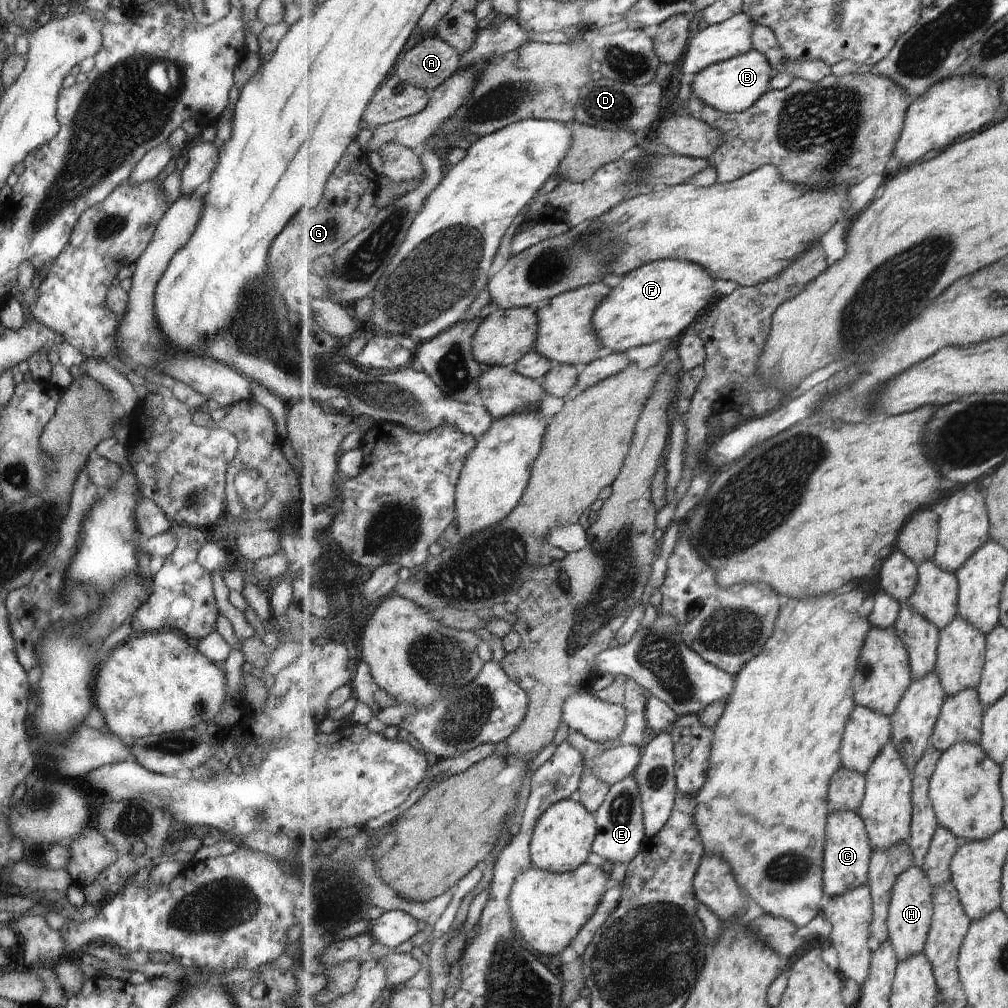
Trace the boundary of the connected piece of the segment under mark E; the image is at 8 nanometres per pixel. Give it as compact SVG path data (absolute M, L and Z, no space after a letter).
M634 776L611 786L605 802L596 812L597 830L593 843L593 852L611 863L630 863L643 847L646 838L644 825L644 808L640 786Z

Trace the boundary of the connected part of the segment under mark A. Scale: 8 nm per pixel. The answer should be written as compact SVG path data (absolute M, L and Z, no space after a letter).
M429 36L408 50L395 74L414 87L433 92L462 65L462 56L439 36Z

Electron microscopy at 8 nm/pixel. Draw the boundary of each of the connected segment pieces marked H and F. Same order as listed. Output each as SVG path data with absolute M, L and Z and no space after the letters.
M917 866L907 869L897 879L892 892L888 929L899 962L905 962L925 950L934 919L933 889L926 872Z
M681 259L658 260L627 273L593 315L606 351L627 352L663 339L681 337L713 300L715 279L704 266Z

